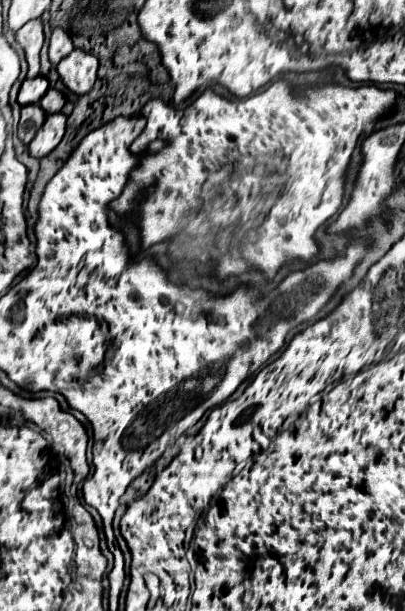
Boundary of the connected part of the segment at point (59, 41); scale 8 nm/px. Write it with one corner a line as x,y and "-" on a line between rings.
56,27
50,37
50,63
56,67
62,57
72,53
72,49
74,49
74,45
72,45
70,35
64,29

